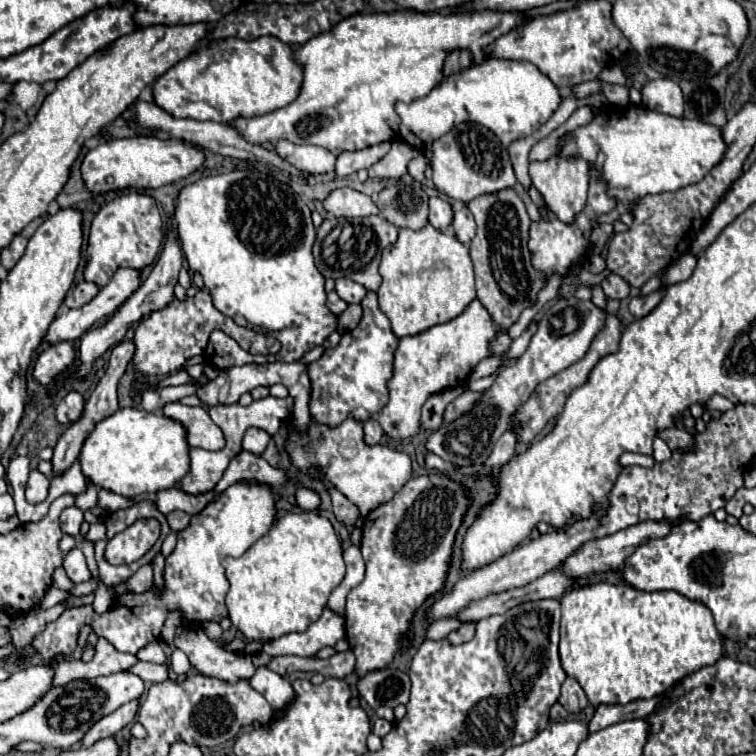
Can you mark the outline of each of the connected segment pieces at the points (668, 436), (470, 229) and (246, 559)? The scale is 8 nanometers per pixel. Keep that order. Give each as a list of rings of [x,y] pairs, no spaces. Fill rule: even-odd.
[[[665,429],[659,433],[659,437],[669,445],[671,451],[685,451],[685,449],[693,449],[693,435],[685,429]]]
[[[463,205],[461,209],[455,211],[453,231],[455,231],[455,237],[457,237],[461,243],[469,243],[469,241],[475,237],[475,221],[473,221],[473,215],[471,215],[471,211],[467,209],[467,205]]]
[[[315,511],[285,513],[277,519],[267,535],[263,535],[257,543],[253,543],[241,557],[225,557],[223,559],[225,577],[229,581],[227,591],[227,609],[231,623],[243,633],[247,641],[271,641],[283,637],[287,633],[301,633],[313,621],[317,621],[327,605],[331,591],[345,577],[345,563],[341,557],[339,537],[323,515],[315,515]]]

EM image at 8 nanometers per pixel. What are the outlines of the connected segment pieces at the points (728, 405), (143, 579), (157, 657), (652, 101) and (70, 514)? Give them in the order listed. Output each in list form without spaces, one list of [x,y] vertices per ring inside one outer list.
[[[713,395],[709,401],[707,401],[707,409],[709,411],[719,411],[719,413],[725,413],[729,409],[733,409],[733,403],[721,395]]]
[[[147,563],[147,565],[141,565],[141,569],[137,569],[137,573],[125,581],[123,585],[119,585],[115,589],[115,593],[123,593],[123,591],[135,591],[135,593],[141,593],[145,589],[151,587],[151,581],[153,581],[153,565]]]
[[[159,641],[149,643],[145,649],[141,649],[141,651],[137,653],[137,657],[139,657],[141,661],[151,661],[151,663],[165,663],[165,661],[167,661],[167,655],[163,653]]]
[[[671,79],[649,81],[641,89],[641,95],[645,107],[673,117],[683,117],[683,93],[675,81]]]
[[[67,507],[63,513],[61,513],[61,529],[63,533],[67,535],[73,535],[73,537],[79,537],[79,527],[83,523],[83,511],[79,507]]]

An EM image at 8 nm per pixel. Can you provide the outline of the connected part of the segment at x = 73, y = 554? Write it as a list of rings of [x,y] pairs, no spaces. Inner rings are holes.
[[[71,549],[65,559],[63,559],[63,569],[67,571],[69,579],[73,583],[83,583],[83,581],[89,581],[91,579],[91,573],[87,569],[87,563],[85,563],[85,555],[81,553],[81,549]]]

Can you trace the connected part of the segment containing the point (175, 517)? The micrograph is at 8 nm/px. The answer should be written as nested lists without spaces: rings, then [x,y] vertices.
[[[173,511],[173,513],[167,515],[167,523],[169,523],[169,527],[171,527],[173,531],[185,529],[187,523],[189,523],[189,519],[191,519],[191,515],[187,515],[187,513],[183,513],[183,511]]]

